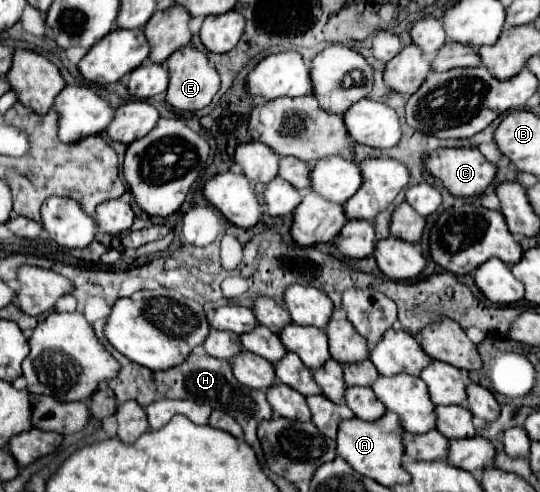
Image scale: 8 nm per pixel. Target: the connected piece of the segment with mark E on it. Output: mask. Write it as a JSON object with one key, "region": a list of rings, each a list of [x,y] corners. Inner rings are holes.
{"region":[[[182,47],[174,51],[168,57],[168,73],[170,73],[170,85],[166,91],[166,101],[180,111],[198,111],[210,105],[212,97],[220,89],[220,79],[216,69],[208,63],[206,53],[198,51],[196,47]]]}

